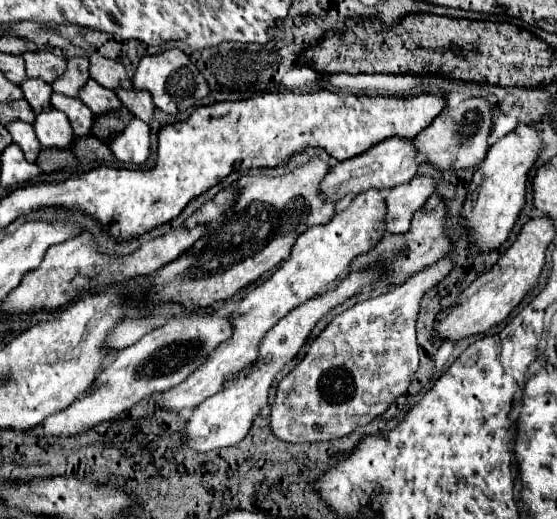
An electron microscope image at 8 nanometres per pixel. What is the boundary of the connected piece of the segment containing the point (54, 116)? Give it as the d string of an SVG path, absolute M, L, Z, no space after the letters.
M45 110L35 118L35 132L43 148L71 148L75 144L75 134L63 112Z

